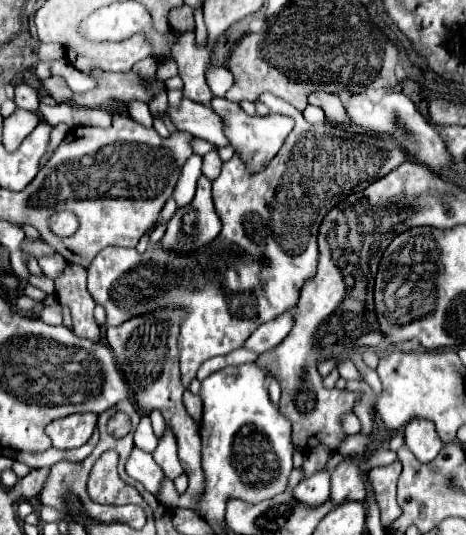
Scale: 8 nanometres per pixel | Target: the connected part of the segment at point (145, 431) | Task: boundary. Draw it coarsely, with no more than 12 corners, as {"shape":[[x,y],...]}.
{"shape":[[141,417],[135,429],[135,447],[153,453],[157,439],[151,429],[151,419]]}

